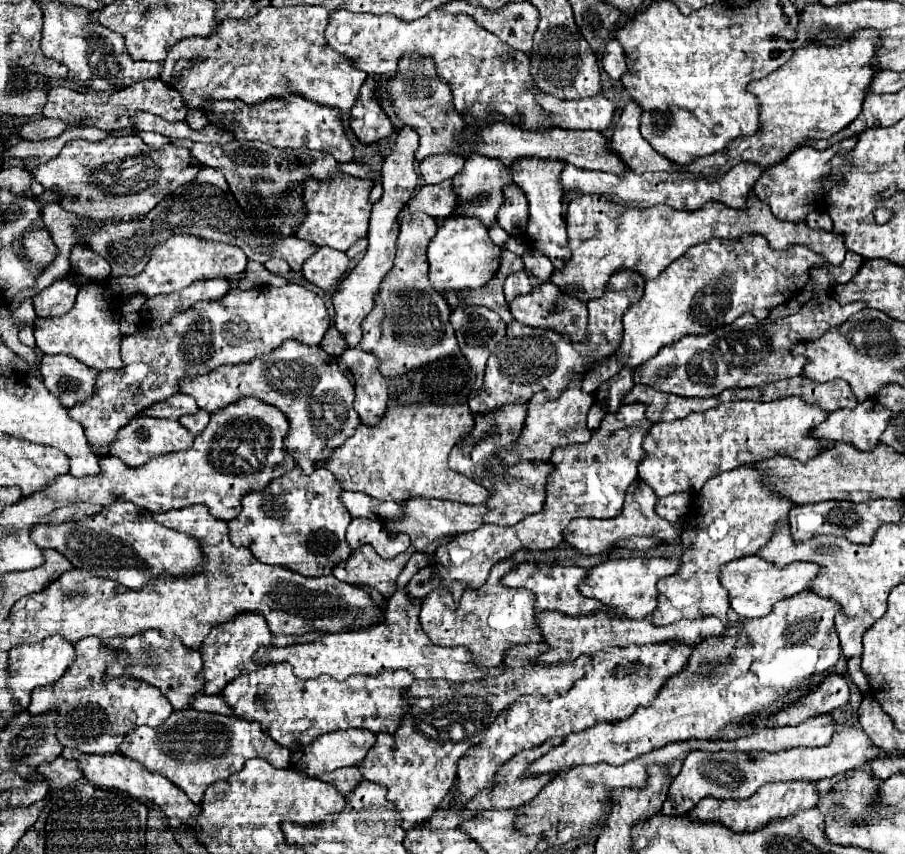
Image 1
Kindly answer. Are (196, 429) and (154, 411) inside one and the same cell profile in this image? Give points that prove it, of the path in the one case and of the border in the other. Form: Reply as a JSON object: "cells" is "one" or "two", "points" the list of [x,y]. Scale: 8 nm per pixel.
{"cells":"two","points":[[179,420],[181,418],[184,418],[186,415],[195,415],[200,410]]}

